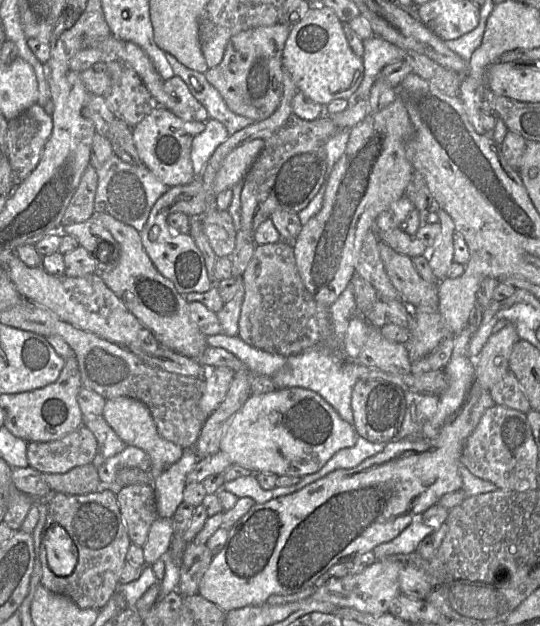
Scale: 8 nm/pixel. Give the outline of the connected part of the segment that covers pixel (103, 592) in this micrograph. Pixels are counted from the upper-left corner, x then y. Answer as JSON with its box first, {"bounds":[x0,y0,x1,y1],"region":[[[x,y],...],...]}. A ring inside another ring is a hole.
{"bounds":[40,490,130,610],"region":[[[110,490],[82,495],[53,493],[47,500],[47,517],[41,535],[40,584],[55,594],[68,597],[79,608],[101,610],[116,591],[119,573],[126,563],[125,558],[130,544],[117,503],[117,494]],[[52,524],[61,525],[78,550],[77,564],[68,576],[55,574],[48,565],[44,535]]]}

